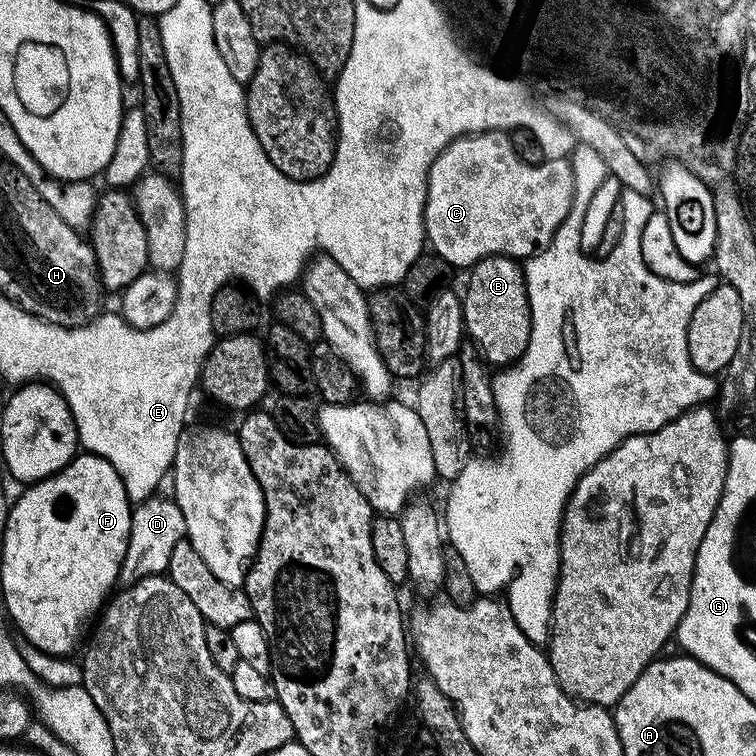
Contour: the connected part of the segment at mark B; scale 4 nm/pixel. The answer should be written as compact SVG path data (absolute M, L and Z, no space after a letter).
M487 256L473 264L467 276L468 285L462 288L467 339L489 365L515 364L530 342L532 329L523 267L510 256Z

